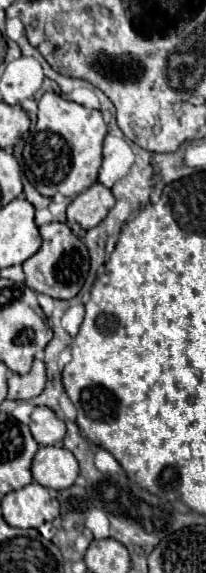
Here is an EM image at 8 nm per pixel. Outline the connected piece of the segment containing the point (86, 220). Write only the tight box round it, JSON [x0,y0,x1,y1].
[68,182,114,230]

